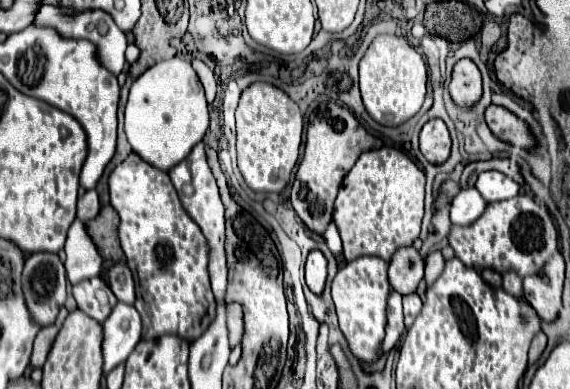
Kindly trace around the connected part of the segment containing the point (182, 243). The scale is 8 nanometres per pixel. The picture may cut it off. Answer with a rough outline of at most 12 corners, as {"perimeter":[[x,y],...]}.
{"perimeter":[[167,172],[111,174],[141,338],[215,316],[209,244]]}

